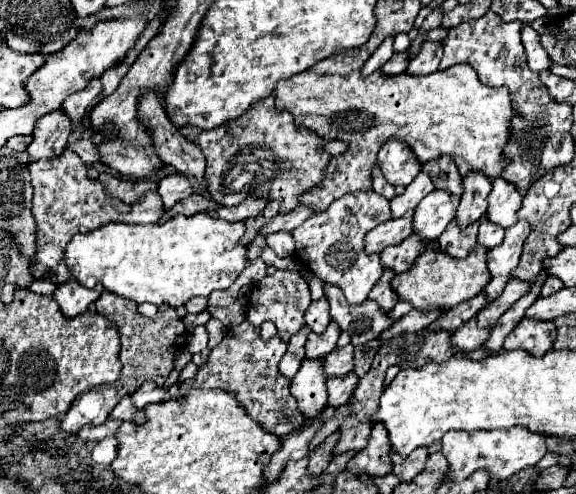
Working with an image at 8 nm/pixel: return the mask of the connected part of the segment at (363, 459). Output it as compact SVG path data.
M373 425L373 433L369 437L369 443L365 449L355 453L355 457L347 463L347 469L351 473L367 473L371 477L383 477L393 469L391 463L391 449L389 449L389 437L385 437L383 425Z

